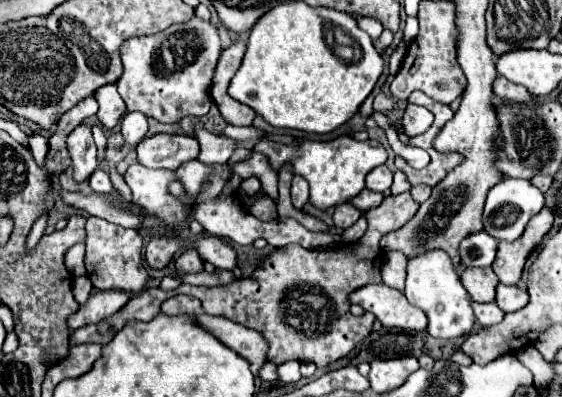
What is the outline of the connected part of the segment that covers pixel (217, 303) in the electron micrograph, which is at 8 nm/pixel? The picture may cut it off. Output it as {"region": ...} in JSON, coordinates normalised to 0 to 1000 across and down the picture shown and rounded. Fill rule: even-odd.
{"region":[[[730,484],[690,494],[673,524],[651,534],[655,579],[648,599],[633,615],[598,620],[598,630],[562,635],[544,630],[530,615],[512,615],[498,630],[488,630],[473,660],[448,685],[441,700],[427,700],[409,710],[406,720],[335,720],[324,715],[313,730],[285,730],[263,725],[238,746],[217,781],[178,806],[174,816],[157,816],[125,841],[128,866],[192,866],[199,846],[228,811],[249,806],[263,811],[286,783],[286,766],[310,741],[338,741],[359,761],[359,776],[374,796],[399,796],[423,816],[459,831],[480,866],[477,907],[488,917],[505,917],[512,907],[530,912],[559,912],[569,932],[584,917],[619,897],[619,887],[648,856],[662,836],[667,796],[653,786],[641,798],[623,791],[619,741],[651,720],[676,715],[676,670],[683,640],[673,620],[676,599],[719,559],[726,559],[744,529],[744,514],[730,494]]]}

